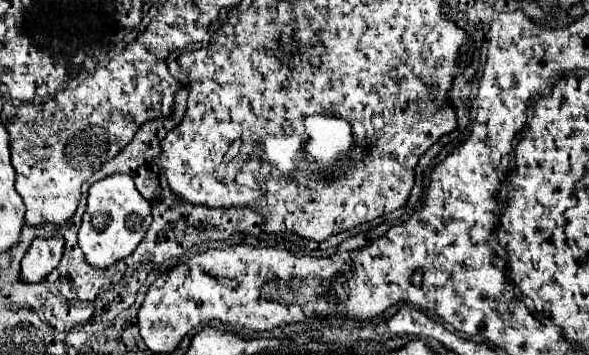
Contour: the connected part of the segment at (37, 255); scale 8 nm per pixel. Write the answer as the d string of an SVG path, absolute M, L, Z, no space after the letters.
M59 234L51 238L35 238L27 250L27 256L21 260L21 276L27 282L39 282L43 276L55 270L61 260L63 246L65 240Z

